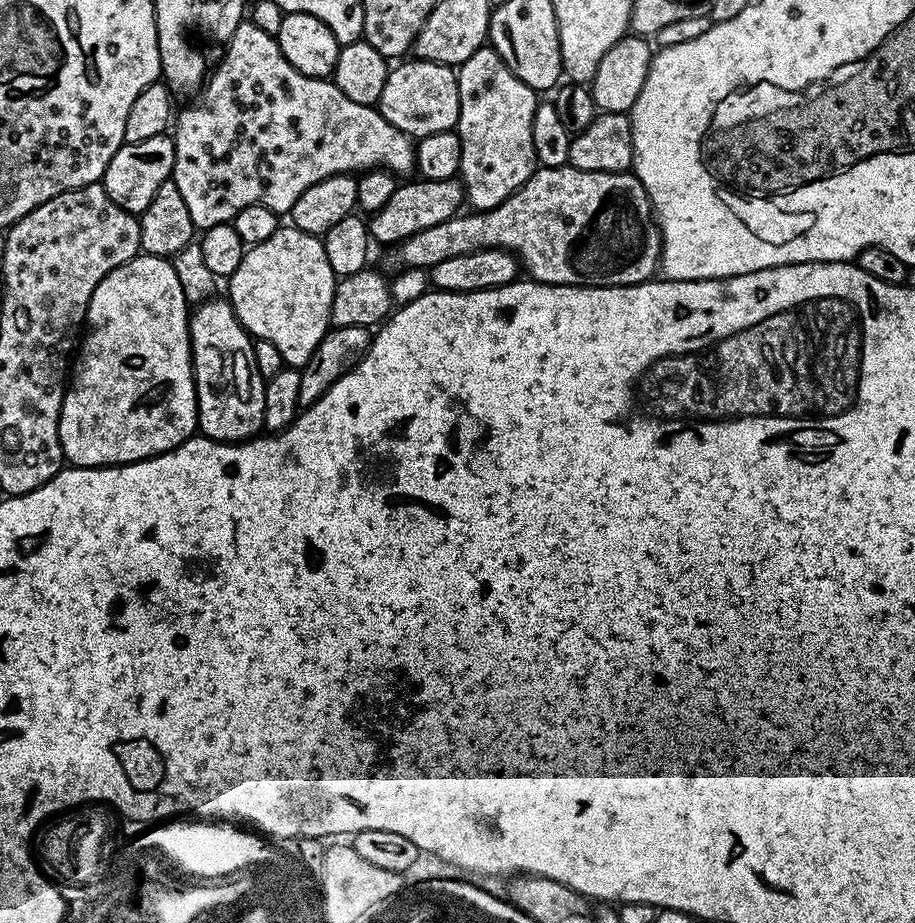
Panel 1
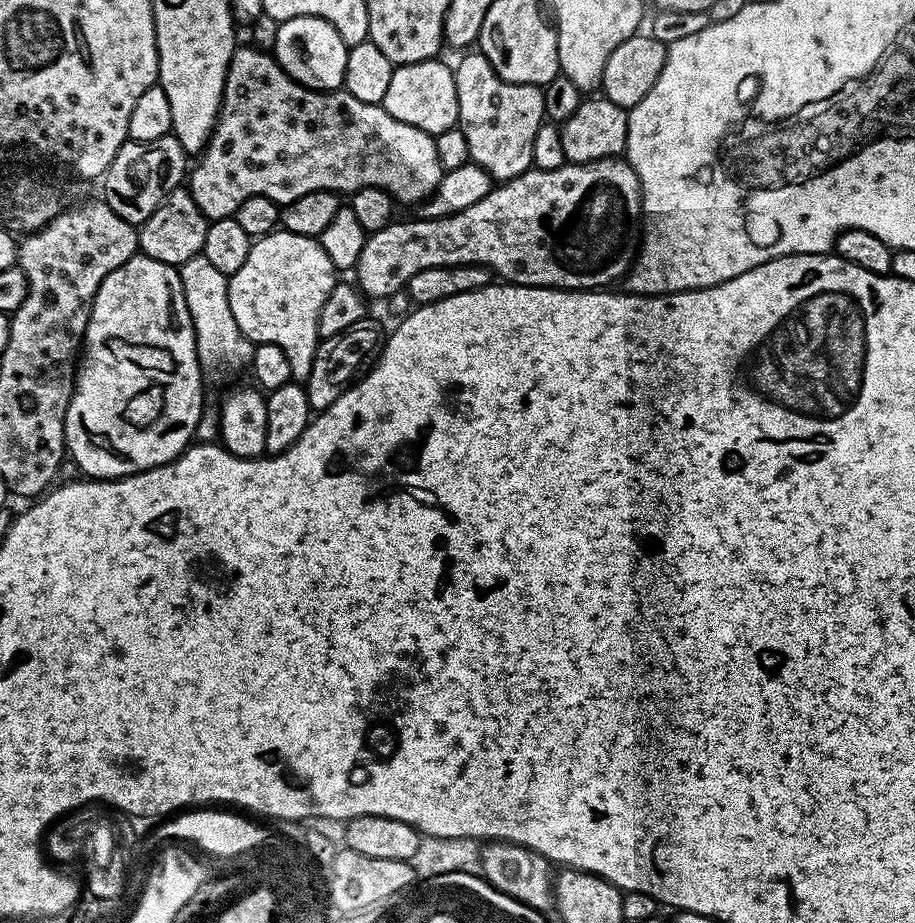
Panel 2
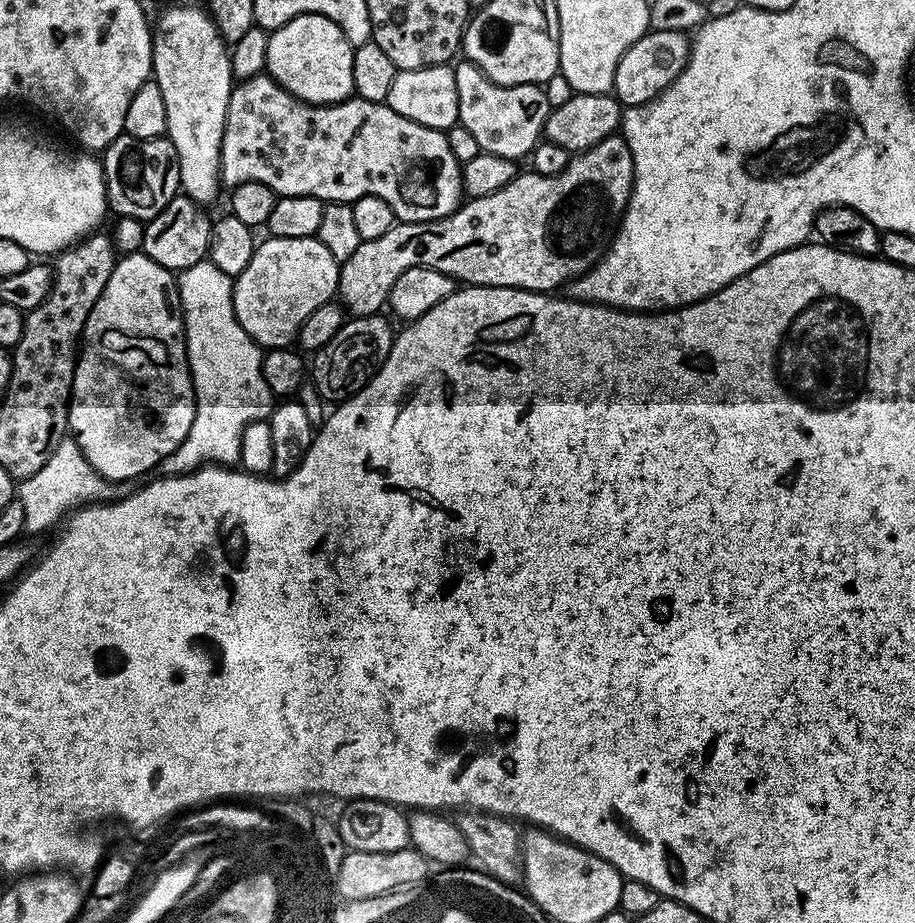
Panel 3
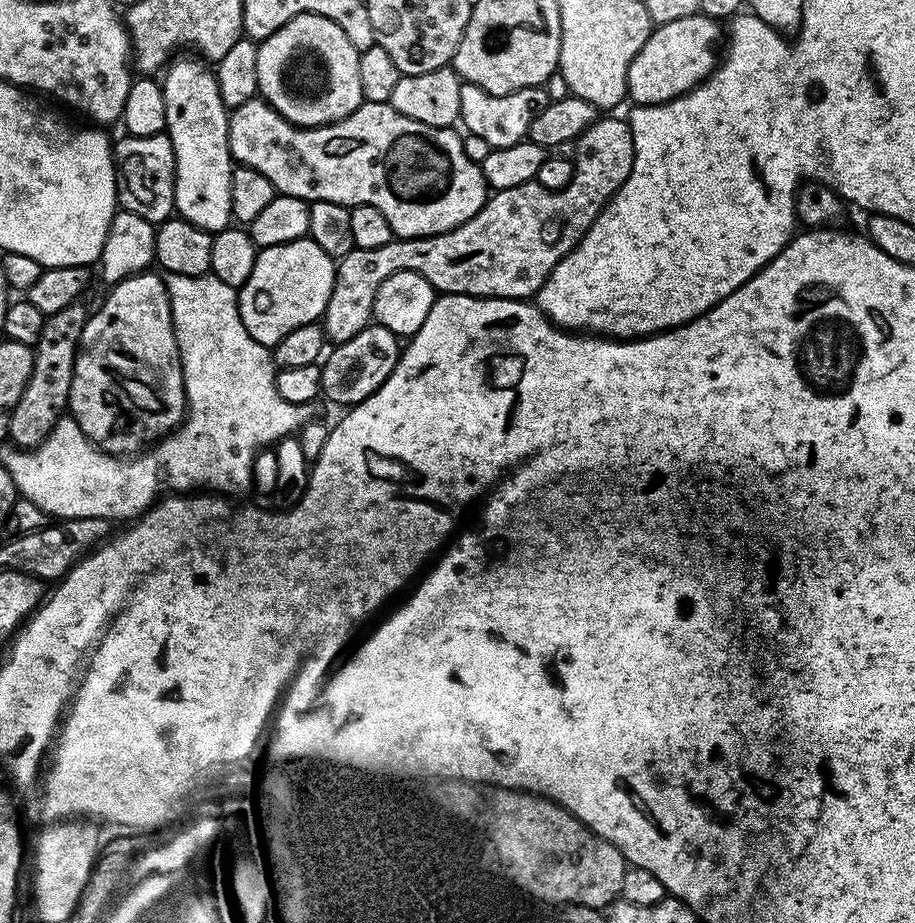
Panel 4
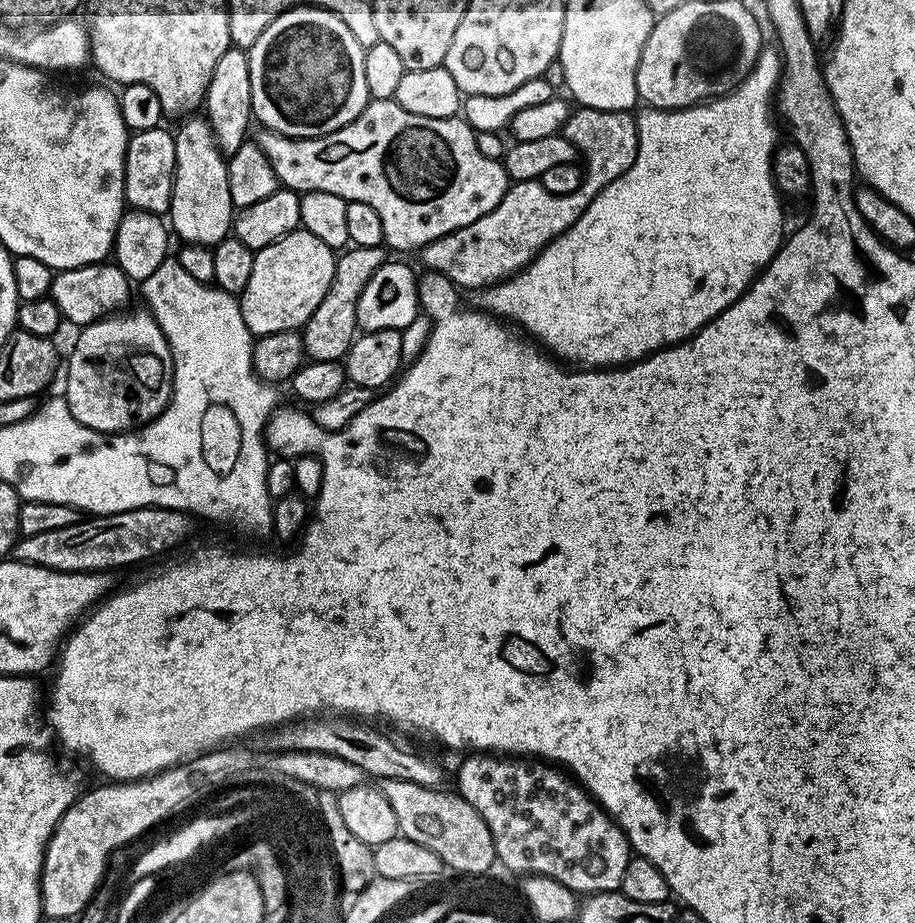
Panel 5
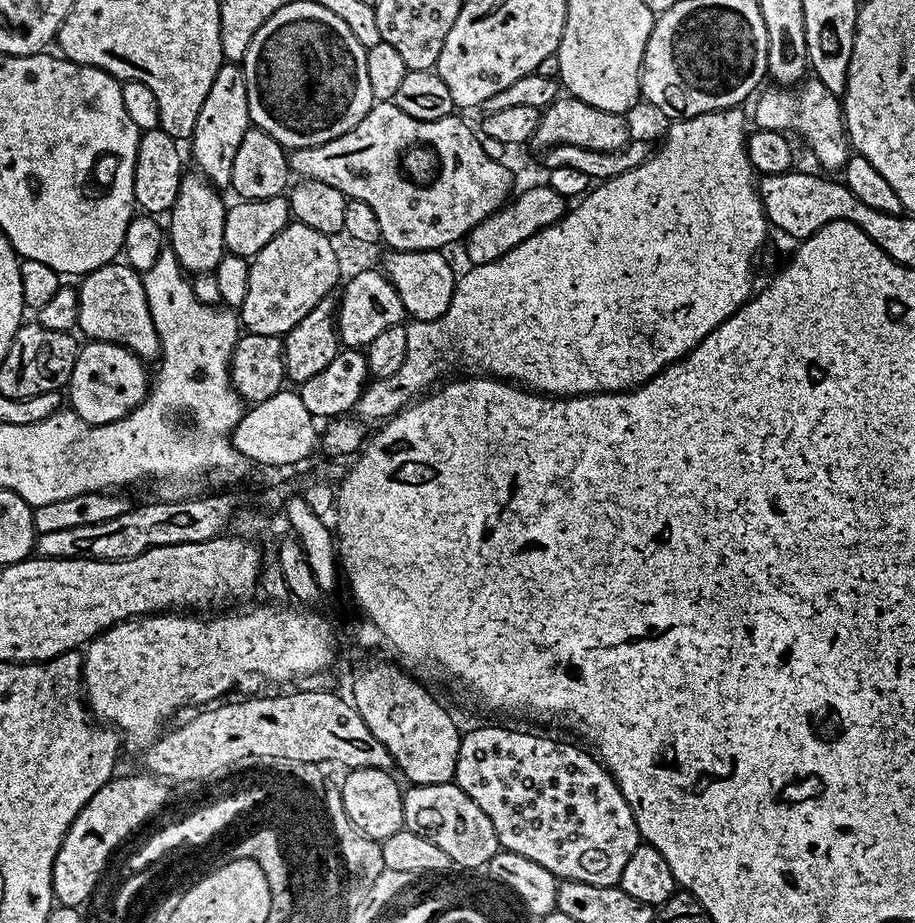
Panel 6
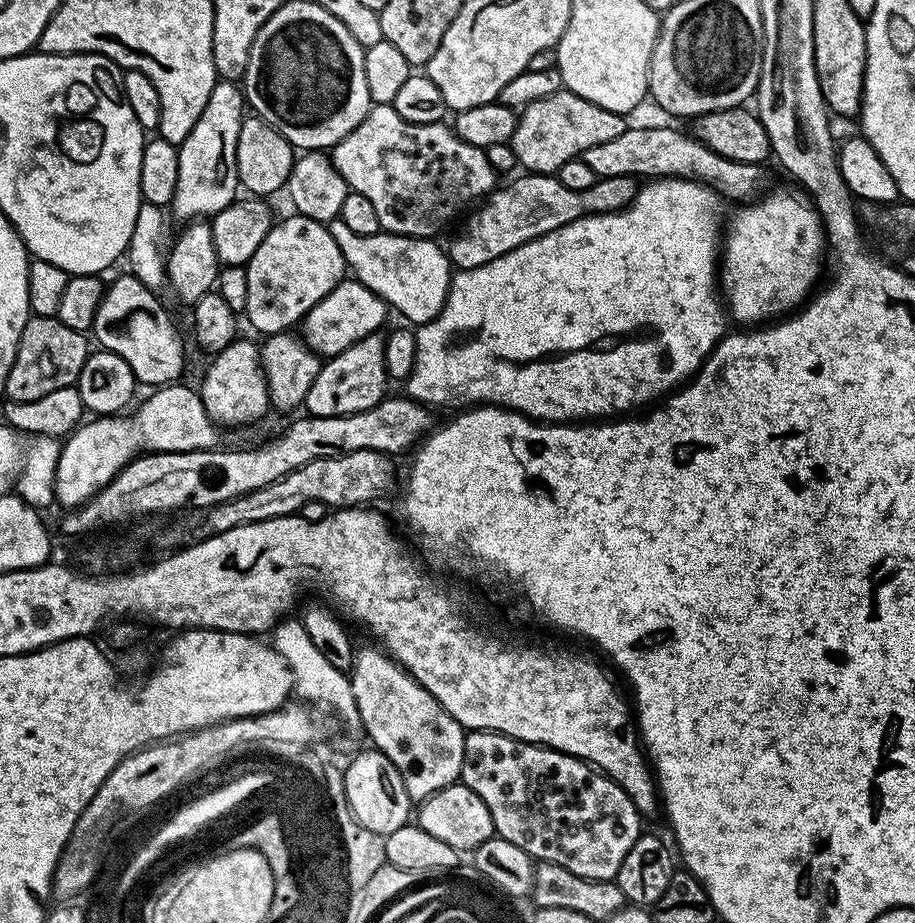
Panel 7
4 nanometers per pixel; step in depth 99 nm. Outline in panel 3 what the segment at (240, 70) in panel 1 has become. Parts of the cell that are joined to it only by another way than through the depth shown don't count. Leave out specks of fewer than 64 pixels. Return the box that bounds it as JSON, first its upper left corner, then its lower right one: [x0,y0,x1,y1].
[220,74,464,224]

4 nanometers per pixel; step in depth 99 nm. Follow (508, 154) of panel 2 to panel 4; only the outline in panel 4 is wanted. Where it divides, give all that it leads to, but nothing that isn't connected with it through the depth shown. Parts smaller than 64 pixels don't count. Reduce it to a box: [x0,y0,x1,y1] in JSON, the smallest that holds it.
[460,82,550,149]

